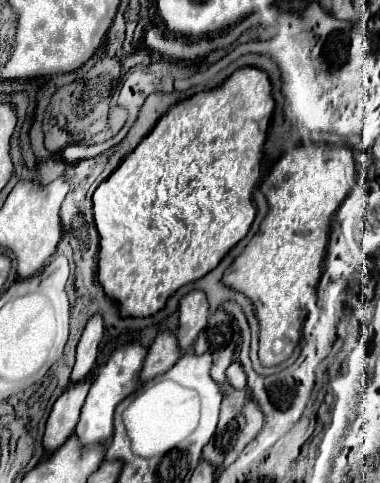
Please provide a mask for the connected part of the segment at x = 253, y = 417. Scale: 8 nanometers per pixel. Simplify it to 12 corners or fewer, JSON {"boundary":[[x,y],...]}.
{"boundary":[[252,399],[244,405],[246,425],[228,453],[224,467],[238,459],[242,449],[260,433],[264,415]]}

